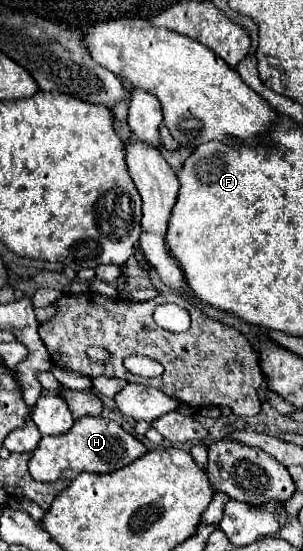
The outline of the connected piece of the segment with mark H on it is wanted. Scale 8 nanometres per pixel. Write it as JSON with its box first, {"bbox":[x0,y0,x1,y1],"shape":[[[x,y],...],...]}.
{"bbox":[28,416,146,482],"shape":[[[82,416],[80,420],[74,422],[70,432],[60,436],[42,436],[36,450],[32,452],[28,468],[32,478],[40,482],[54,482],[60,478],[74,480],[80,472],[106,474],[124,468],[144,454],[146,454],[146,446],[134,436],[130,436],[126,430],[122,430],[120,424],[100,416],[98,418]]]}

